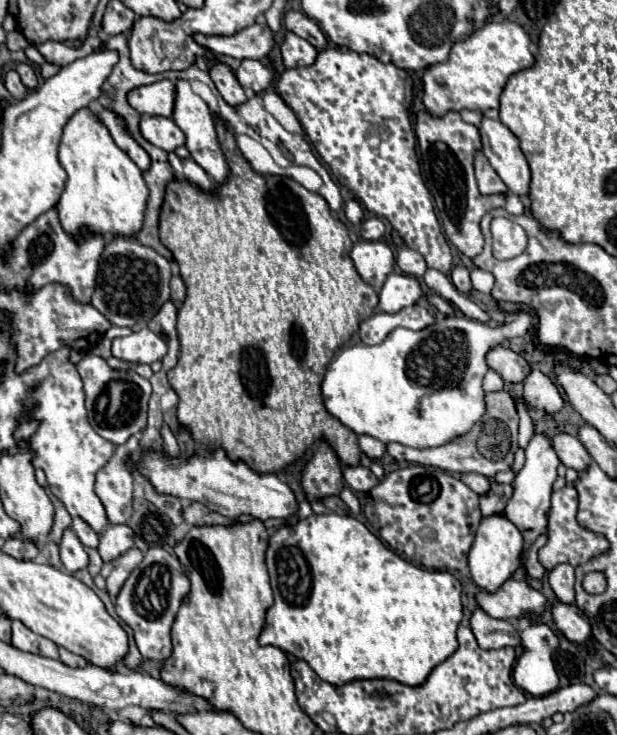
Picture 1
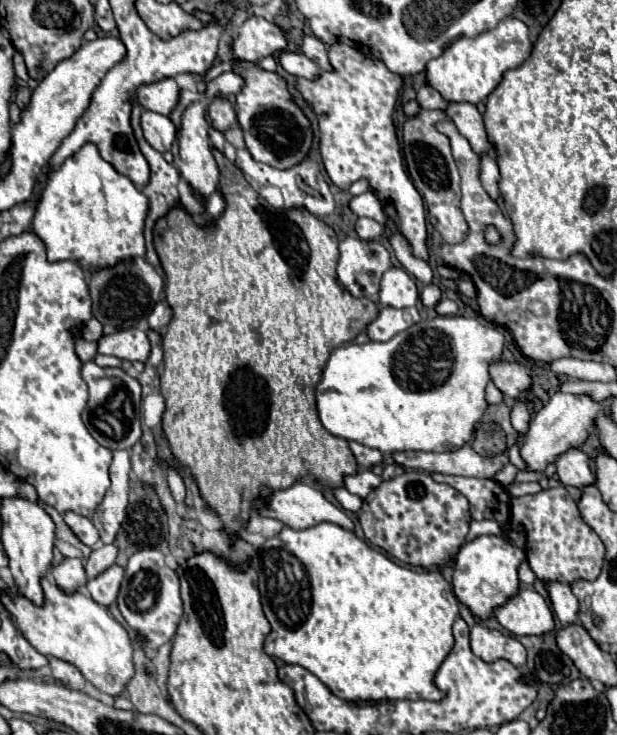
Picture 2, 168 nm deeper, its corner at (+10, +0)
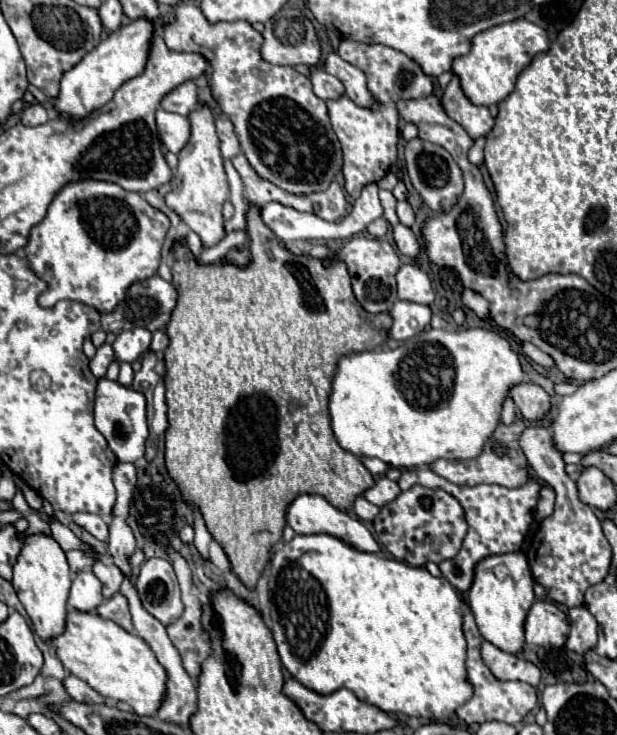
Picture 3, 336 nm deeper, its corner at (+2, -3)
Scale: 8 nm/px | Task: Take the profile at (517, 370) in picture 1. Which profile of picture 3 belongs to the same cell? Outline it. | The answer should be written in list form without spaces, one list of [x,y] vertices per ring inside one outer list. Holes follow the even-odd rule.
[[[535,383],[515,385],[509,395],[527,421],[539,421],[551,409],[551,397],[547,395],[547,391],[543,387],[535,385]]]

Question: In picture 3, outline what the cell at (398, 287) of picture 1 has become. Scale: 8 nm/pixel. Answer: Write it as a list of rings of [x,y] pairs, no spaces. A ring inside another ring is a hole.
[[[403,265],[397,271],[397,287],[399,287],[399,299],[405,301],[431,305],[435,299],[429,277],[417,265]]]

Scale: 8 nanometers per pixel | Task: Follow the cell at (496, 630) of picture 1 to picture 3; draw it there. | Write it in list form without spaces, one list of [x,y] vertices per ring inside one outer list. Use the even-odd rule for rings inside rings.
[[[483,641],[483,645],[481,645],[481,655],[483,655],[485,665],[489,667],[489,671],[497,679],[501,679],[501,681],[525,681],[533,687],[539,685],[541,673],[533,663],[529,663],[525,659],[517,659],[515,655],[505,653],[487,641]]]

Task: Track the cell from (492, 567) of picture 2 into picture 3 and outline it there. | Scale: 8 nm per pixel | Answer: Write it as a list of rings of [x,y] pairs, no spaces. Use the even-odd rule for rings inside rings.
[[[521,551],[509,553],[509,555],[485,557],[475,567],[475,581],[473,581],[473,587],[469,589],[467,599],[477,621],[477,629],[485,641],[493,643],[495,647],[511,655],[523,653],[523,647],[525,647],[523,625],[531,605],[535,603],[533,585],[535,585],[533,575]]]

